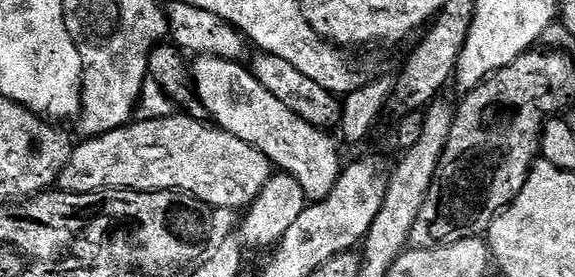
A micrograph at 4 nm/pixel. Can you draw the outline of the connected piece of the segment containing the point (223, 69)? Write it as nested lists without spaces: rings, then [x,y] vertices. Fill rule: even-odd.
[[[196,57],[190,63],[193,89],[206,117],[220,130],[245,140],[268,158],[272,167],[290,174],[301,184],[304,199],[320,202],[329,196],[341,173],[339,150],[326,129],[307,123],[285,108],[268,89],[263,88],[242,61]]]

